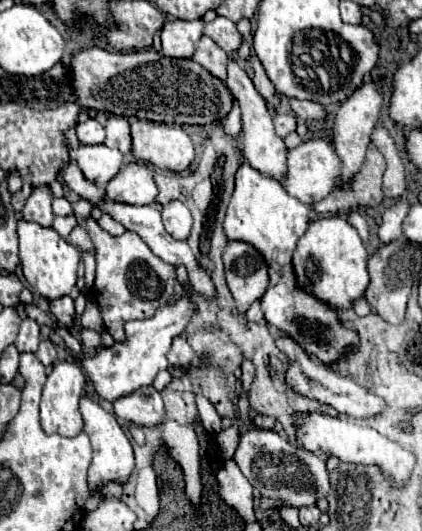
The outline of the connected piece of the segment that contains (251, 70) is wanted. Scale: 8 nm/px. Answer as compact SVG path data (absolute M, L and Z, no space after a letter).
M249 55L249 57L245 59L245 63L243 63L243 69L245 69L247 75L251 77L255 89L269 101L269 105L271 105L271 109L273 109L273 107L279 103L279 95L277 95L273 83L269 81L269 77L267 77L261 61L257 59L257 55Z

